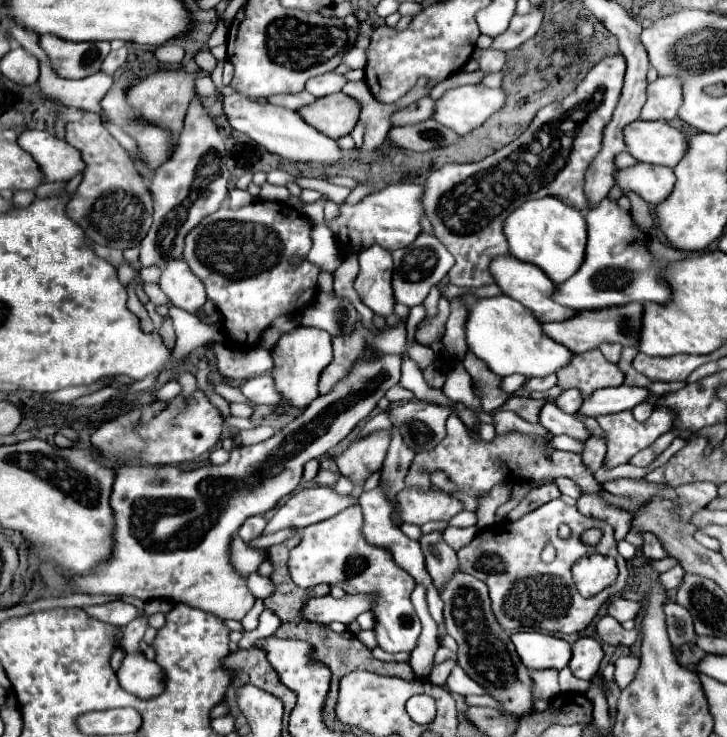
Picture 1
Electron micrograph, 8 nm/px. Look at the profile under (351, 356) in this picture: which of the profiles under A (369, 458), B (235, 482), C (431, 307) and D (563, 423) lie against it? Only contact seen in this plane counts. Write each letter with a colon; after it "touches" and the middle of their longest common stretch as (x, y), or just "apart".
A: apart
B: touches (346, 376)
C: apart
D: apart

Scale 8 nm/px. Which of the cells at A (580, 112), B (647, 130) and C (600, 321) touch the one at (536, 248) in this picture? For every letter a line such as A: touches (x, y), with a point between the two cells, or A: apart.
A: touches (525, 203)
B: apart
C: apart

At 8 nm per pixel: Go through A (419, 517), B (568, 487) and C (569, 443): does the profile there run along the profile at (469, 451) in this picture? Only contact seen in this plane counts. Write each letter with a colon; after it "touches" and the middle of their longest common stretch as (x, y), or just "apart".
A: touches (420, 488)
B: touches (571, 480)
C: touches (568, 451)

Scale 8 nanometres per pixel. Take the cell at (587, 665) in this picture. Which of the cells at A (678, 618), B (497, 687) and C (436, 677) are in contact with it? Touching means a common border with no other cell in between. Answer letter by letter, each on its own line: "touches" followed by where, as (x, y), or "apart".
A: apart
B: apart
C: apart

